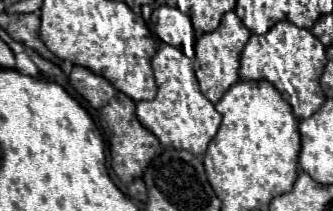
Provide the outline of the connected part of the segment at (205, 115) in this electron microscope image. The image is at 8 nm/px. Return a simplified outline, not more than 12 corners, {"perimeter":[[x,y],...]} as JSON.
{"perimeter":[[163,45],[137,119],[163,147],[205,155],[221,115],[193,61]]}

